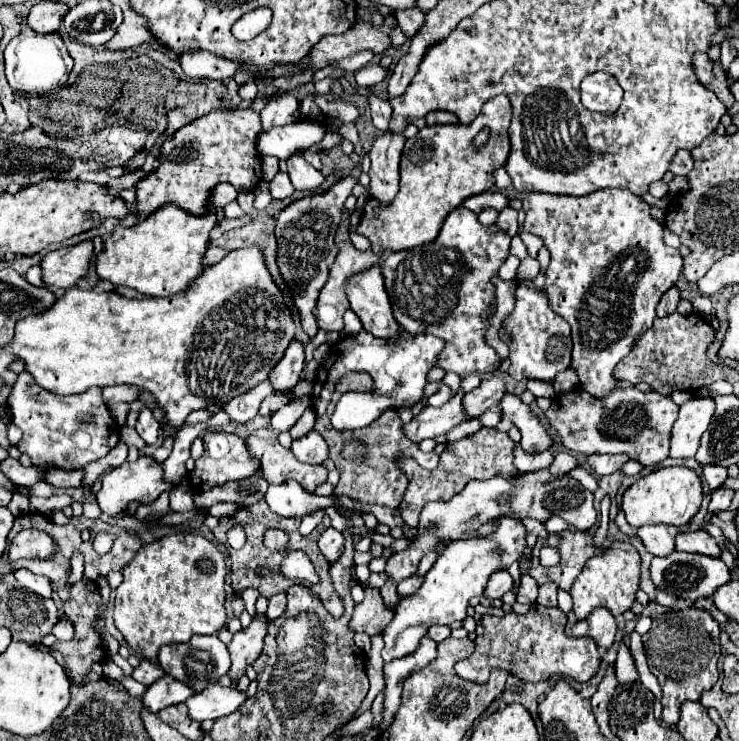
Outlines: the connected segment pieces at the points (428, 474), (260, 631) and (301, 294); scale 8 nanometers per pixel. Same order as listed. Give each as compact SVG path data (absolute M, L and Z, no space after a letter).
M479 429L479 433L447 445L439 457L437 469L433 469L433 471L421 469L411 459L403 459L401 465L409 477L409 485L403 493L401 503L399 503L399 513L401 513L403 521L409 527L417 527L419 513L427 501L449 501L453 495L461 493L463 487L471 479L483 481L483 479L491 479L495 475L501 475L505 479L517 477L519 473L513 465L513 447L515 447L515 443L509 439L507 433L501 433L497 429Z
M257 615L247 629L241 629L233 635L233 641L227 645L231 653L231 681L239 681L245 675L247 665L253 665L253 661L259 657L263 649L263 637L267 635L267 623L269 621L265 615Z
M345 177L323 195L305 197L305 199L291 203L277 217L275 239L277 239L279 273L285 281L285 285L293 291L293 305L297 307L301 327L309 335L309 339L313 339L319 331L313 311L315 311L317 295L329 277L325 257L329 255L331 247L335 245L335 233L337 233L337 225L341 221L341 209L343 209L345 199L351 195L351 189L355 183L357 183L355 179Z

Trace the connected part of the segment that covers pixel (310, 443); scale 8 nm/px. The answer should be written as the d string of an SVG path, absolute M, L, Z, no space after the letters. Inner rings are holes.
M311 431L307 433L305 437L293 441L293 447L291 447L293 455L297 457L297 461L301 463L311 463L311 465L323 465L329 457L329 451L327 451L327 443L323 441L323 437L319 437L319 433Z

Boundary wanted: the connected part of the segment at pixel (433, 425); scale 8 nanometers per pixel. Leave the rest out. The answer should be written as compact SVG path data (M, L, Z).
M461 391L455 393L451 397L451 401L447 401L443 407L425 405L423 411L411 419L411 423L403 425L405 437L415 443L421 443L423 439L443 435L449 429L453 429L455 425L459 425L461 421L465 421L467 415L463 413L463 405L461 405L463 395L465 393L461 393Z

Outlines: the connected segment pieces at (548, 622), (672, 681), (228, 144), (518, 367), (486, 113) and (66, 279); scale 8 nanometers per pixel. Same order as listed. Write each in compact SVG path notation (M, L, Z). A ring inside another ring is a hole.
M537 603L531 605L529 613L517 615L515 611L503 617L483 615L483 635L475 639L475 651L455 665L455 673L461 679L471 683L485 683L489 679L491 669L501 667L507 669L511 675L519 677L521 681L543 681L555 675L571 677L579 683L587 683L601 665L601 655L597 643L591 637L567 637L565 635L567 615L555 607L541 607Z
M687 609L677 613L663 613L653 619L651 629L643 635L649 669L663 689L663 723L677 725L679 707L683 701L699 701L705 689L711 689L719 677L719 623L703 609Z
M215 109L203 117L197 117L189 125L175 131L165 139L159 153L181 153L181 157L189 157L187 161L179 161L179 157L171 155L161 161L157 169L137 183L137 201L139 201L139 217L147 217L149 213L159 211L163 205L173 203L181 205L183 211L191 215L207 213L207 199L211 191L219 183L233 185L239 193L253 191L261 177L261 155L257 151L257 137L261 133L259 113L253 109Z
M517 281L515 289L515 309L503 321L503 331L509 337L509 375L515 381L525 379L539 379L539 381L553 381L559 371L565 371L571 363L571 329L569 323L557 315L545 293L543 287L535 287L533 281Z
M497 95L483 105L481 113L471 125L431 125L431 127L425 125L423 129L419 129L419 133L415 137L405 141L405 149L403 149L403 155L401 155L401 189L399 189L395 201L387 207L377 205L373 201L367 203L367 207L363 211L363 219L357 227L357 233L365 235L373 243L373 249L383 251L383 253L403 251L403 249L411 249L411 247L417 247L417 245L431 243L435 239L435 235L439 233L445 217L455 207L459 207L467 197L489 191L495 185L493 171L505 165L505 161L509 157L509 149L511 149L509 135L507 135L509 123L511 123L509 97ZM482 129L489 129L489 139L483 147L475 147L473 137Z
M83 241L73 247L61 247L43 257L43 283L45 287L69 289L73 287L89 269L89 259L93 255L93 243Z

